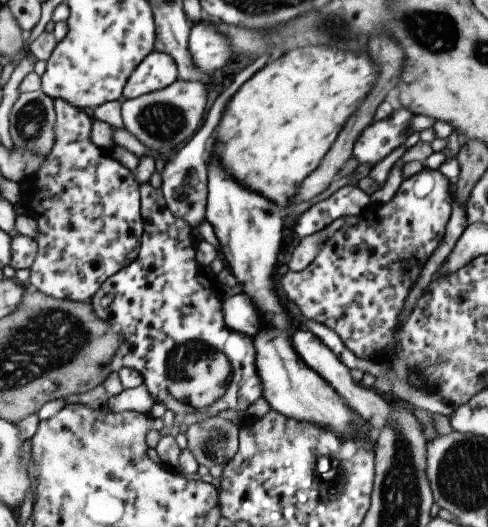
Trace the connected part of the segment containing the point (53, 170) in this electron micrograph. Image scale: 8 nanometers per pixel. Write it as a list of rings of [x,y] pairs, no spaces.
[[[54,98],[52,101],[56,117],[53,127],[54,146],[52,146],[52,149],[45,156],[44,162],[40,164],[40,168],[30,178],[24,178],[21,181],[21,183],[26,183],[26,190],[21,190],[20,199],[17,201],[21,204],[21,214],[27,214],[36,223],[36,234],[31,239],[36,242],[37,250],[36,256],[34,256],[34,260],[29,268],[27,286],[56,299],[86,303],[92,298],[92,295],[98,288],[100,288],[100,284],[109,276],[116,274],[121,268],[128,266],[138,256],[141,235],[143,234],[143,221],[141,220],[139,208],[139,184],[134,180],[132,172],[128,171],[126,167],[109,155],[109,150],[101,150],[90,141],[90,125],[93,119],[87,110],[72,106],[60,98]]]

